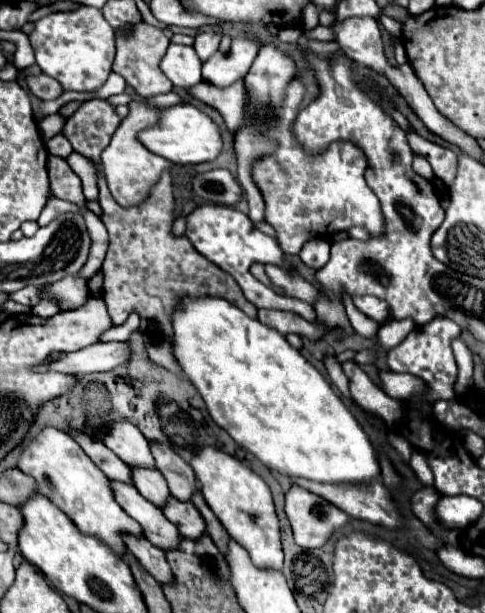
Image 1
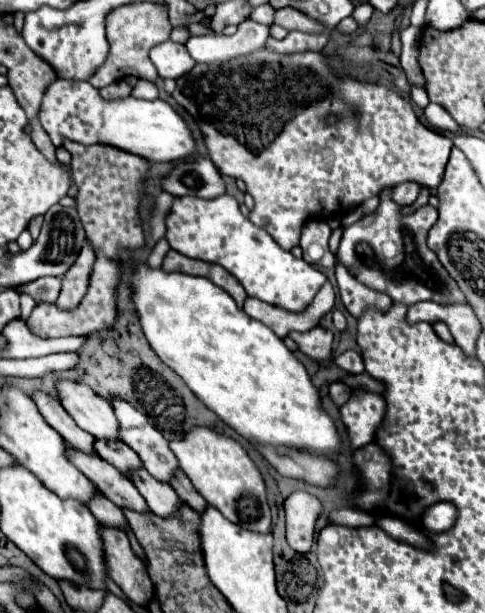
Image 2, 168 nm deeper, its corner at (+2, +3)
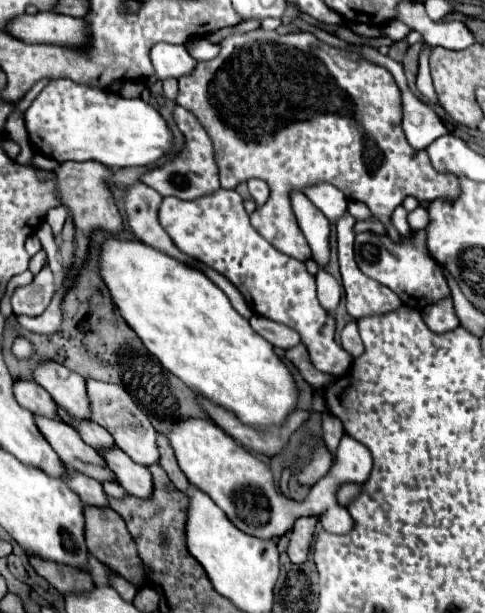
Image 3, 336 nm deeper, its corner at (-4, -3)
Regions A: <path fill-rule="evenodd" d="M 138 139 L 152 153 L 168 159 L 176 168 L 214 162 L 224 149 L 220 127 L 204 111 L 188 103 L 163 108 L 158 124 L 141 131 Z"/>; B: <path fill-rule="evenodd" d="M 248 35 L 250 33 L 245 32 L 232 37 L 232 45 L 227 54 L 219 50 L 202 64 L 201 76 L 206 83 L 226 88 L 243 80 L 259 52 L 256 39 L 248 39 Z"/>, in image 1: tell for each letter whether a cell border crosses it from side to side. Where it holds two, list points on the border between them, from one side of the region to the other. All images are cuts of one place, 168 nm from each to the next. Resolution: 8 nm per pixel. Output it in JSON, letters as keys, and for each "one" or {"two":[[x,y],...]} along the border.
{"A":"one","B":"one"}

